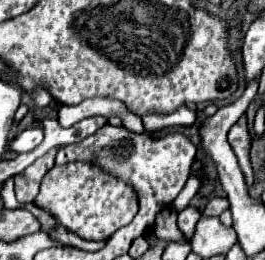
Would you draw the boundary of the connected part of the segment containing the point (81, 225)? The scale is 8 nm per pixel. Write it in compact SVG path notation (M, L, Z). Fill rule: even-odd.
M67 162L63 166L53 166L47 172L35 206L49 212L61 226L83 240L105 240L135 218L139 196L129 182L105 172L93 162Z

